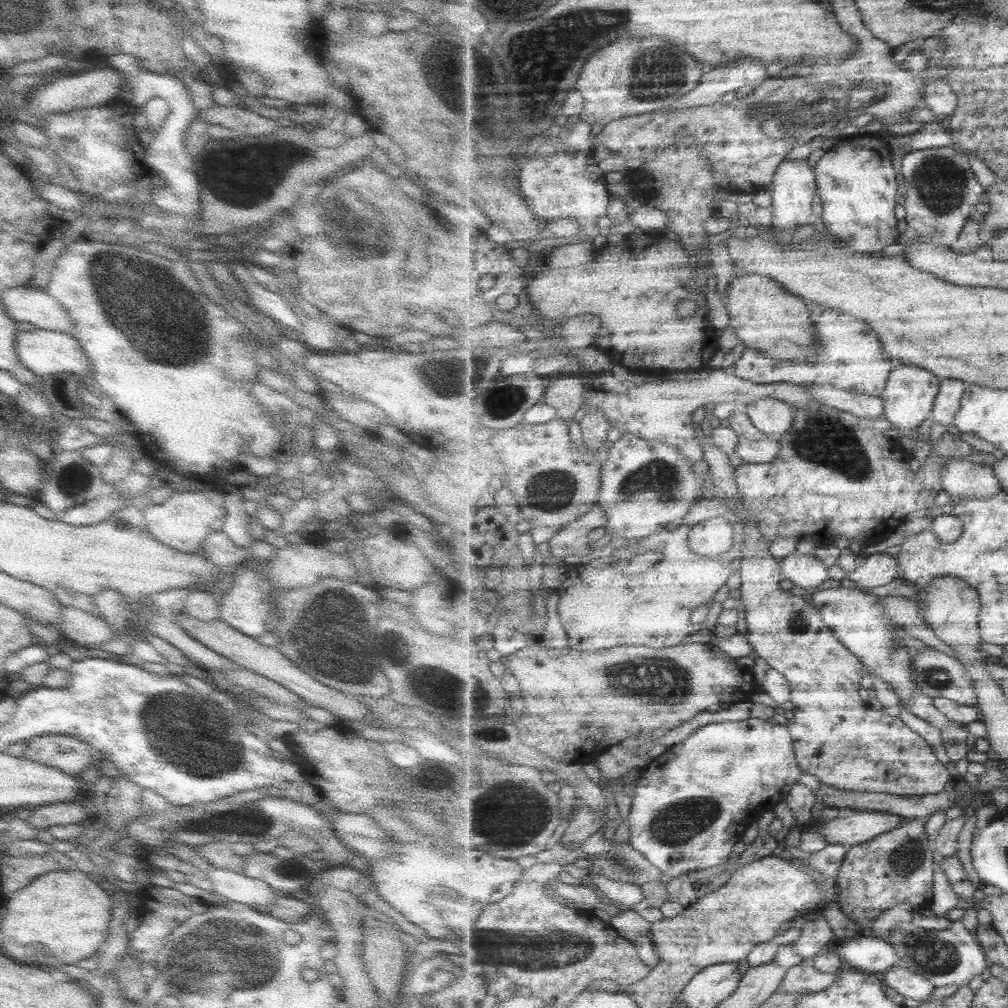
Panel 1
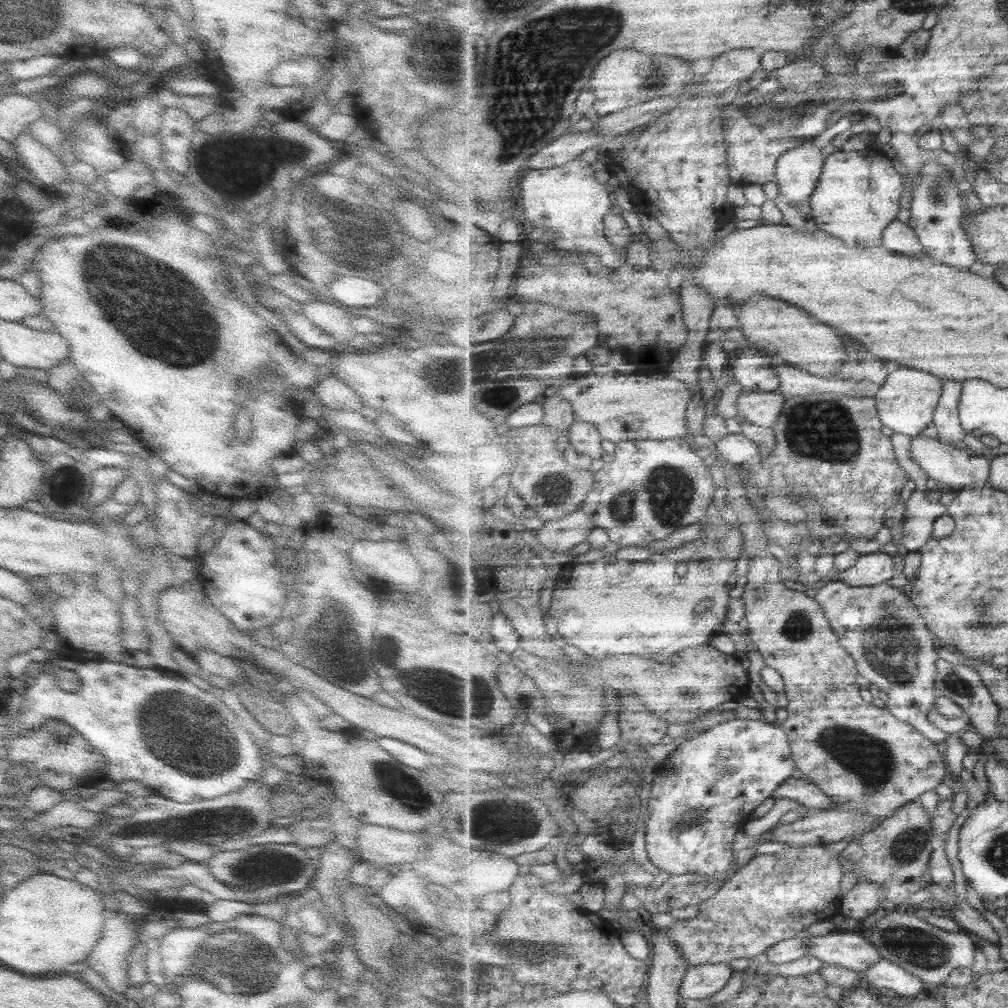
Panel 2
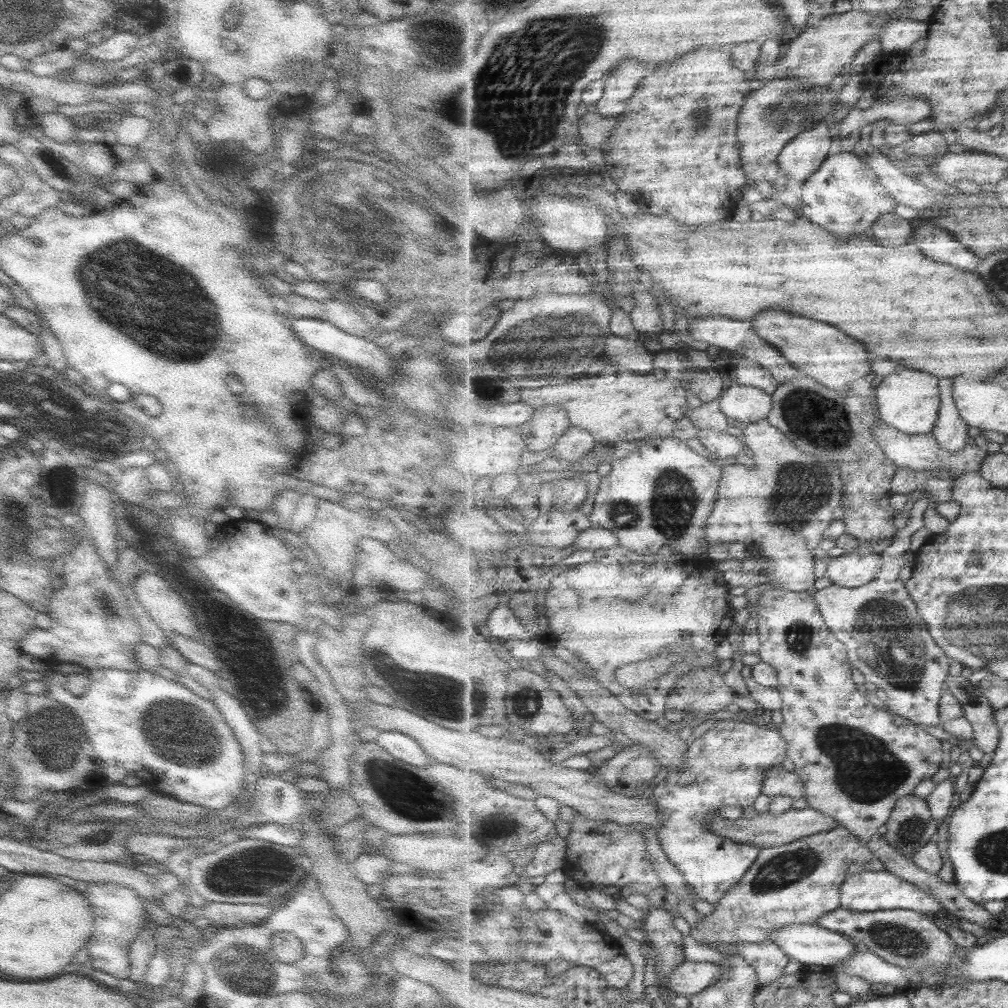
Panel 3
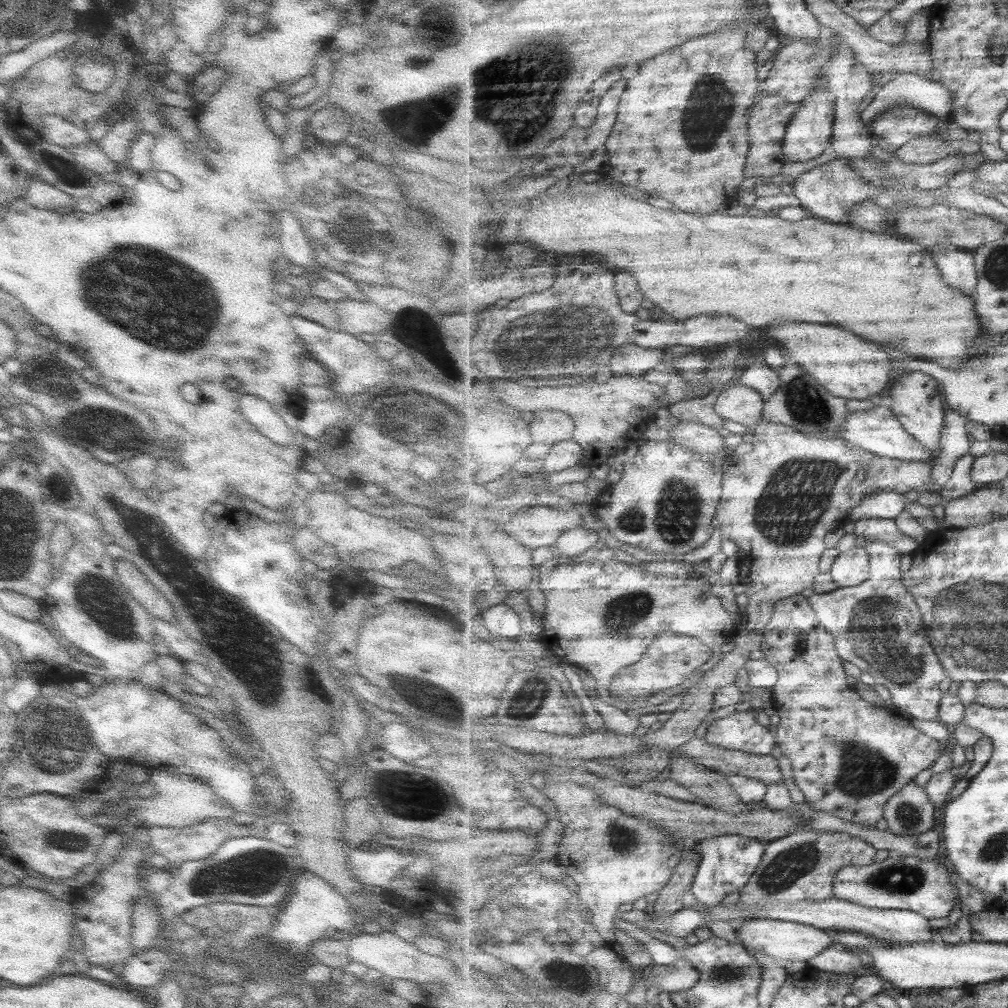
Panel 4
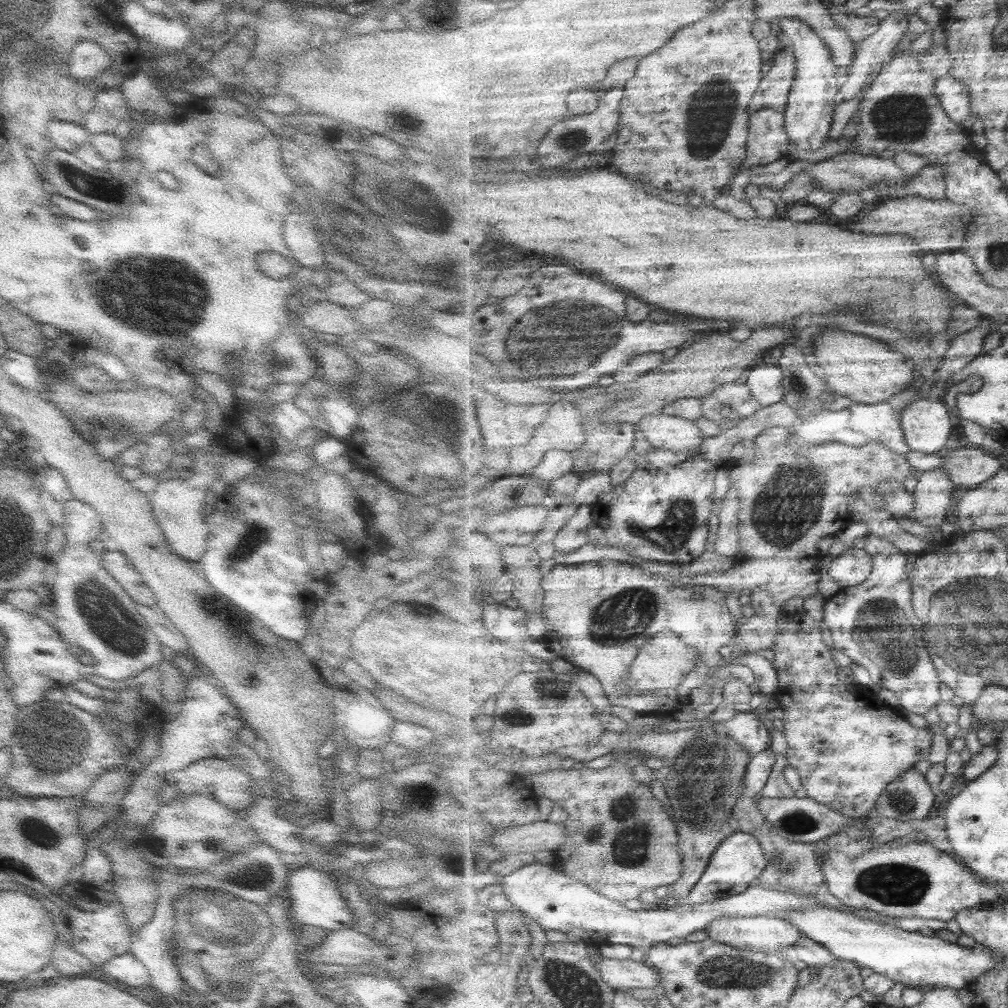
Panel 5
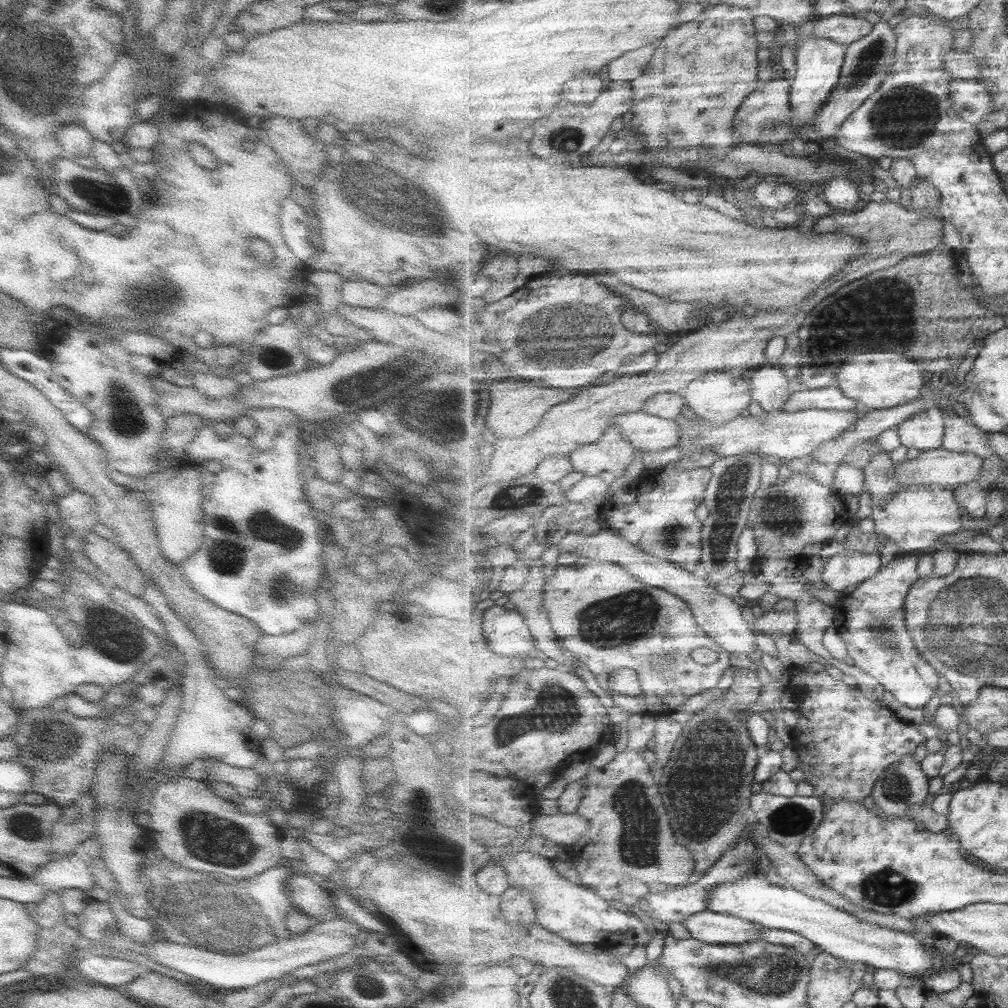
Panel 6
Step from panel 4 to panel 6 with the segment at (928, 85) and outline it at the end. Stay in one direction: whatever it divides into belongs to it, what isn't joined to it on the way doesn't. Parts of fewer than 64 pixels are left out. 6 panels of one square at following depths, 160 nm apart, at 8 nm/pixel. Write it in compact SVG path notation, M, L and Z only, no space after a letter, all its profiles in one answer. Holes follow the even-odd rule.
M976 80L953 81L952 101L956 113L973 125L987 123L987 115L995 111L989 89Z

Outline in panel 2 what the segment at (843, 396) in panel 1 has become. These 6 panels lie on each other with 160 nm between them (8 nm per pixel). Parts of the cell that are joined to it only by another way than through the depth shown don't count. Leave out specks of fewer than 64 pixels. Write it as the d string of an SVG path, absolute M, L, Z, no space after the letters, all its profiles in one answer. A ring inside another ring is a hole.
M772 357L774 369L778 372L780 386L778 392L786 399L794 396L808 396L809 394L837 394L837 396L853 396L864 398L865 393L859 392L857 382L845 380L836 376L820 377L809 374L799 367L789 365Z

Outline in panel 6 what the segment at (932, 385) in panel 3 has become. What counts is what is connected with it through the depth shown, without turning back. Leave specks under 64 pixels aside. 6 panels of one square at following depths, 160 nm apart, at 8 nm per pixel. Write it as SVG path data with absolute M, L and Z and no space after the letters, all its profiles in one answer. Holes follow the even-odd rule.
M937 405L898 425L900 443L907 449L937 450L944 446L945 413Z

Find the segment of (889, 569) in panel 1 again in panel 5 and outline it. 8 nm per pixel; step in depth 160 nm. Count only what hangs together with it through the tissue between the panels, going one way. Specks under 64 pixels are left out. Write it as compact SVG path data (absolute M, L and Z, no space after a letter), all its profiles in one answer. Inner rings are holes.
M849 547L832 560L829 574L842 587L857 586L869 578L873 563L872 555L867 550Z

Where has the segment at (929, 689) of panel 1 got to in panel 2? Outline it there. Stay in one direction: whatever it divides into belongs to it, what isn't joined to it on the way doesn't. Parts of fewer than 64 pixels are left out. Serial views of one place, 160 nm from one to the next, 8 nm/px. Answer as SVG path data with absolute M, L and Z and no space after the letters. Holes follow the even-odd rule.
M940 660L937 662L936 688L940 697L951 698L963 708L965 716L969 718L970 729L983 734L985 739L998 736L999 716L1002 709L993 699L989 688L984 684L976 669L963 666L961 662L959 664L951 664L947 660Z

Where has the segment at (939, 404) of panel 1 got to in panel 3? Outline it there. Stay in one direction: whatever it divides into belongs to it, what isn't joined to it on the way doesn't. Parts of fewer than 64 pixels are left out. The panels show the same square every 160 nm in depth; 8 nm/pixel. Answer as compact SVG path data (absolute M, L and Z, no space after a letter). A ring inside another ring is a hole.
M950 378L940 379L940 416L936 429L932 431L933 438L949 452L956 453L971 444L969 423L961 418L953 392L953 381Z

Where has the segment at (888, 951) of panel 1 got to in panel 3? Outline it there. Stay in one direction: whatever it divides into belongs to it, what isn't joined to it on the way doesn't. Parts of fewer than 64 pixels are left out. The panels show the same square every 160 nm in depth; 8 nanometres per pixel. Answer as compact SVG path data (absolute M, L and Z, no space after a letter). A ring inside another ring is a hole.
M795 924L781 928L772 934L771 941L777 943L792 960L800 962L803 967L808 965L817 965L826 969L831 969L833 966L837 966L851 958L858 950L862 949L861 946L857 946L852 938L845 936L844 934L829 930L821 925L809 925L809 924Z

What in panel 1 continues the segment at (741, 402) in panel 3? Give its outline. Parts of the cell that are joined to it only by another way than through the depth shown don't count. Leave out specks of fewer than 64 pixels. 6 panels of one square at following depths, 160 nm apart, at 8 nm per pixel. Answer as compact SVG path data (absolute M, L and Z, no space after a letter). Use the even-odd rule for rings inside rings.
M762 398L747 404L752 423L769 439L780 441L793 429L796 408L777 398Z

